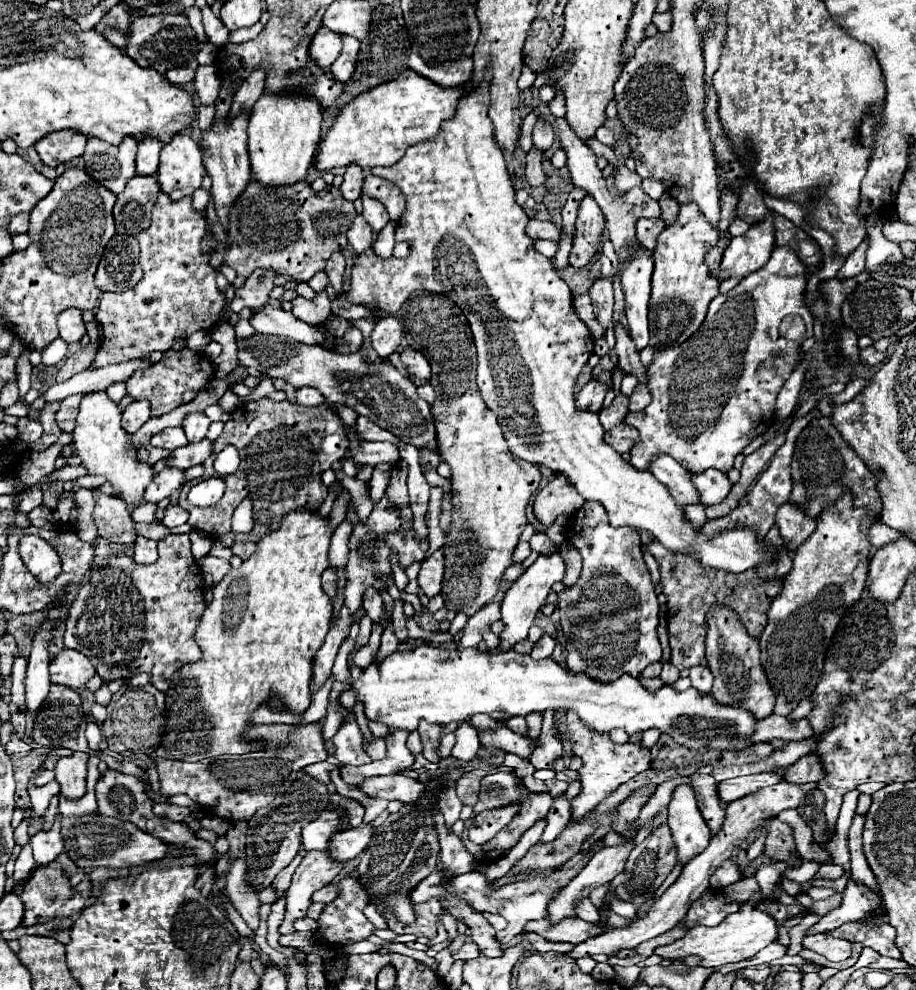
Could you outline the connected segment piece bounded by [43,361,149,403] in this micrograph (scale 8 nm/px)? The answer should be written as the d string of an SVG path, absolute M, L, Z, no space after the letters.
M127 361L121 365L107 365L103 369L93 369L93 371L85 369L85 371L77 373L75 377L71 377L69 381L53 385L43 397L47 399L47 403L53 403L53 401L61 401L73 393L85 395L89 391L105 391L111 383L127 381L131 371L145 369L145 367L149 367L147 361Z

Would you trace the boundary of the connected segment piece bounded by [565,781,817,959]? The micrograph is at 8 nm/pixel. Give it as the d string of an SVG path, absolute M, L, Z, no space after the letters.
M777 783L777 787L765 787L761 791L755 791L753 795L745 795L733 803L727 805L725 809L725 825L721 825L721 831L717 831L717 835L713 835L709 847L693 857L689 863L685 863L681 875L677 877L677 881L639 917L631 919L629 925L625 927L609 927L605 925L601 935L595 935L595 937L589 937L587 941L579 943L573 947L573 951L567 951L565 955L573 957L573 959L581 959L581 957L587 957L587 955L597 955L597 953L605 953L605 955L617 955L619 951L623 949L633 949L637 947L639 943L651 939L651 937L657 937L657 935L663 935L667 933L669 929L673 929L687 913L689 905L709 887L709 877L711 873L725 861L731 857L731 851L733 847L739 847L743 841L747 841L747 837L769 817L775 817L779 815L781 811L785 809L791 809L791 807L797 807L801 803L801 799L813 791L817 787L817 783L807 783L807 785L795 785L795 783Z

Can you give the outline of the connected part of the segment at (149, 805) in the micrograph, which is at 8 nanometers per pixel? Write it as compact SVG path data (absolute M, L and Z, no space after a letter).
M107 769L97 781L95 795L99 815L129 821L149 833L163 821L153 815L153 801L147 797L143 783L133 775Z

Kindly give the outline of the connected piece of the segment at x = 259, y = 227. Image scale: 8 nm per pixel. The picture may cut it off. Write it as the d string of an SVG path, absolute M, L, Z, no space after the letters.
M307 179L291 187L269 187L251 181L229 211L225 253L215 251L209 263L215 269L229 265L243 277L249 277L255 269L269 269L289 281L309 281L317 271L325 269L331 253L347 247L347 231L355 217L353 203L343 199L333 185L315 193Z

